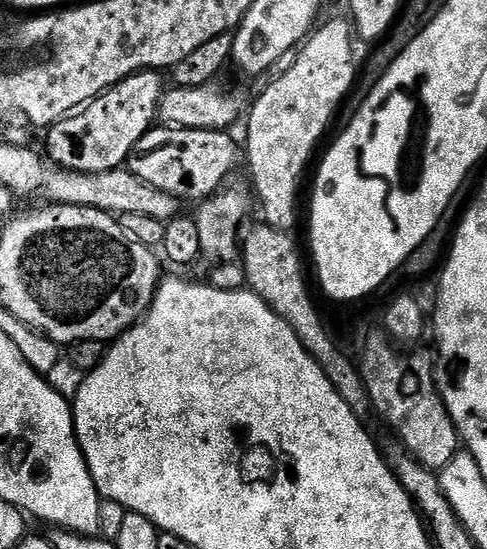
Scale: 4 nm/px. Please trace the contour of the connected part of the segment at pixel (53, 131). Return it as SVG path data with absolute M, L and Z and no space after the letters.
M157 70L137 72L102 92L80 110L48 125L44 148L48 159L72 172L106 172L122 167L135 142L154 127L163 91L161 76Z

